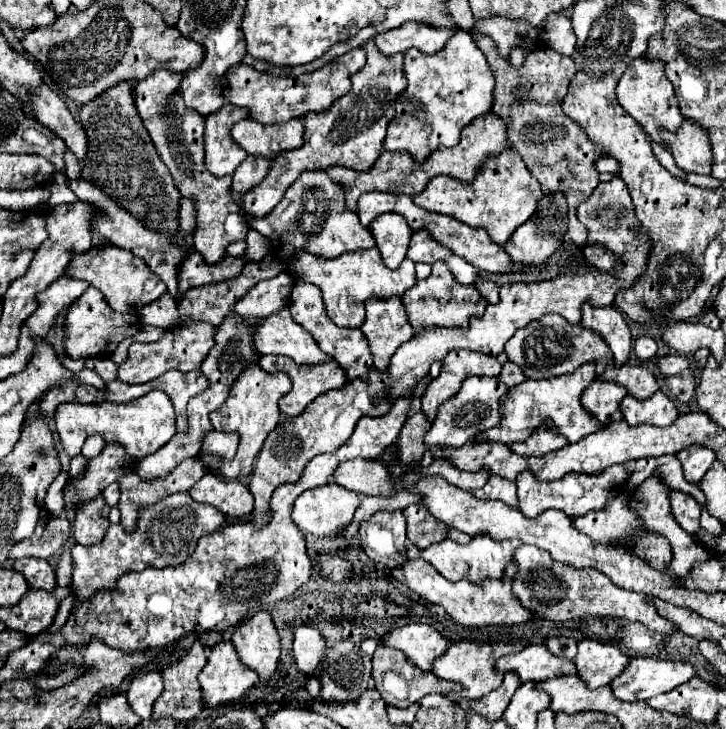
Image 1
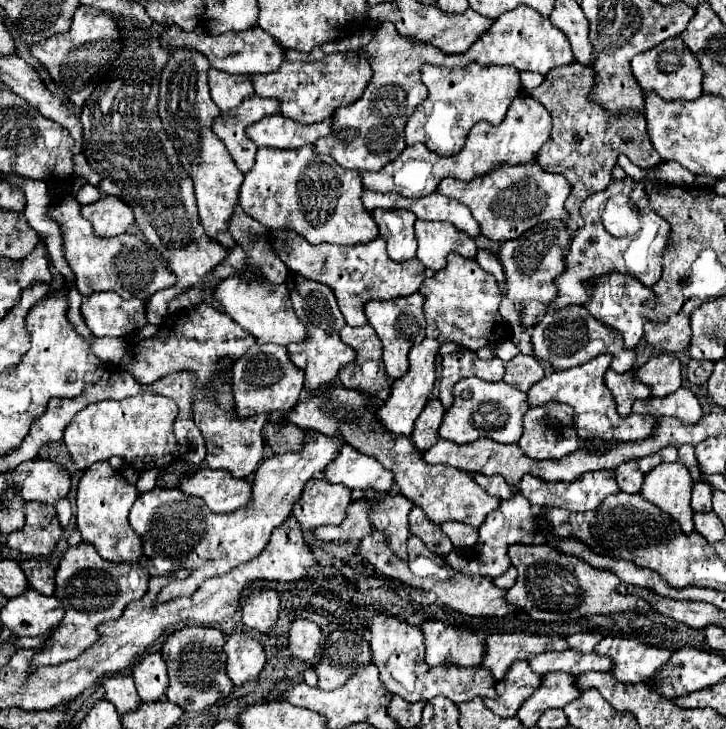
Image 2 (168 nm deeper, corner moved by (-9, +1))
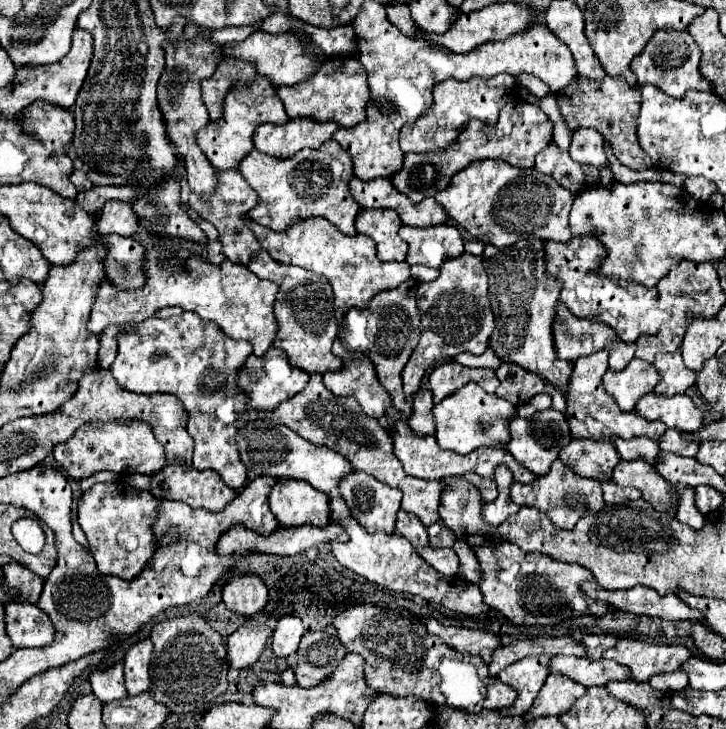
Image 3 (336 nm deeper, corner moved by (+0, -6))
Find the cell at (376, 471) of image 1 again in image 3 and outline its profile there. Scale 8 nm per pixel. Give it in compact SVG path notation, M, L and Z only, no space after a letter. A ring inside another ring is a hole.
M270 419L248 421L244 427L240 427L236 433L236 447L240 451L242 463L248 469L250 481L266 475L274 479L302 479L318 491L332 493L338 487L340 479L354 471L352 465L344 463L344 457L340 457L338 453L332 453L328 447L310 443L292 429L272 423Z

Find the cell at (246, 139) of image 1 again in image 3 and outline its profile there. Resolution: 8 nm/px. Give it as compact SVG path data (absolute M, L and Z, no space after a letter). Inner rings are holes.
M290 119L286 125L260 125L254 135L254 147L266 155L284 159L300 149L316 149L332 139L338 123L318 123L314 119Z

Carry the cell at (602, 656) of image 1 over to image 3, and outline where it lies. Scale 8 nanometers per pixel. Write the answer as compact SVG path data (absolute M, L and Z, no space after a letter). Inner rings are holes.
M620 639L616 647L604 653L604 657L630 667L634 681L648 681L656 673L676 671L692 657L692 653L684 645L650 645L644 641Z

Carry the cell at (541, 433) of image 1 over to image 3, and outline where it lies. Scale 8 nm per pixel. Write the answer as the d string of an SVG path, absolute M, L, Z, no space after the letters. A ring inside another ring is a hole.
M548 409L548 411L538 411L536 415L530 415L526 419L516 417L510 423L510 441L506 445L506 449L512 453L512 457L524 465L526 469L530 469L534 475L546 475L550 471L550 465L554 459L558 459L558 453L562 447L566 447L570 443L570 429L566 419L562 417L562 413Z

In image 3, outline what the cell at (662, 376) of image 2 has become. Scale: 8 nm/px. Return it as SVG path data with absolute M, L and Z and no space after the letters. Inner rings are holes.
M680 351L674 353L658 353L656 355L656 369L662 375L662 381L656 385L656 393L662 395L676 395L686 393L688 387L696 383L696 373L684 367Z

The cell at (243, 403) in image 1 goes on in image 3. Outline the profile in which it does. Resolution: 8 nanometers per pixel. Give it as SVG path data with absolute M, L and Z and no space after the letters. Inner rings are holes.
M270 347L262 357L250 355L246 365L238 373L238 385L242 391L248 393L248 407L252 409L274 409L282 401L288 401L290 397L300 393L306 387L308 379L310 375L300 371L298 367L292 367L286 351L280 351L276 347Z

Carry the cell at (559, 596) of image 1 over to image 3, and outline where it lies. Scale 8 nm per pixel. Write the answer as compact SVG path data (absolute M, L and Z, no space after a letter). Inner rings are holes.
M514 543L474 547L480 563L480 591L484 603L500 611L516 625L556 625L574 615L604 615L608 603L590 599L582 589L582 581L592 581L592 573L576 563L564 563L544 553L524 553Z

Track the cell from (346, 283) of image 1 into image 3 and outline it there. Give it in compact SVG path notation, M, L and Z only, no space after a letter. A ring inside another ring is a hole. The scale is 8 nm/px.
M244 215L244 223L248 223L252 233L258 237L262 249L266 249L272 255L272 259L286 265L300 265L304 269L310 269L330 279L334 289L334 311L338 321L342 321L346 309L352 309L352 307L366 309L366 305L378 291L394 289L410 277L410 265L406 261L404 263L378 261L376 245L370 237L360 233L354 237L348 237L322 217L298 221L282 233L256 225L256 221L248 219L248 215Z

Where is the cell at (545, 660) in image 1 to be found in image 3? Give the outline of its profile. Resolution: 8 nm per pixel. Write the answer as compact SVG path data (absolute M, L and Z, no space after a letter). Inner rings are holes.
M552 657L550 661L550 671L558 671L584 687L592 685L606 685L610 681L628 681L632 679L632 673L628 667L610 661L610 659L600 659L600 661L590 661L586 657Z

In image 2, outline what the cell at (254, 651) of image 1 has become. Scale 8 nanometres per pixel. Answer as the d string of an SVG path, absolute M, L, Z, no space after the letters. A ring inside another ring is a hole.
M263 590L251 596L243 606L243 624L249 630L257 630L261 634L267 634L279 614L279 596L273 590Z

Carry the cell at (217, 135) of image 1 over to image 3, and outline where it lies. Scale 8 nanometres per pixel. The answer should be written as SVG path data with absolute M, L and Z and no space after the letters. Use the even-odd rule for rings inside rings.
M257 73L256 79L250 83L235 81L234 84L231 93L228 93L224 99L222 119L208 123L196 135L198 147L210 159L212 167L218 171L238 169L238 163L254 149L252 135L254 135L258 125L262 125L262 123L274 123L274 125L288 123L288 115L284 111L284 105L280 103L280 97L276 95L276 85L269 78Z

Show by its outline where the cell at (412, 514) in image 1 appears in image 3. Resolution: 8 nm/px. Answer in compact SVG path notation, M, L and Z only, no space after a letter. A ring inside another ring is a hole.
M400 509L396 519L396 533L404 535L414 547L426 547L428 545L428 533L426 527L420 523L420 517Z

